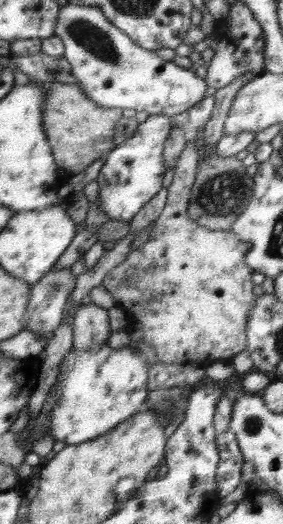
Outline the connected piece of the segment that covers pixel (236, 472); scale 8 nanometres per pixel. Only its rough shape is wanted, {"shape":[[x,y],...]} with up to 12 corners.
{"shape":[[235,435],[218,436],[218,496],[242,480],[244,457]]}

